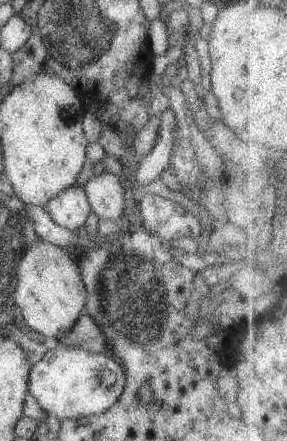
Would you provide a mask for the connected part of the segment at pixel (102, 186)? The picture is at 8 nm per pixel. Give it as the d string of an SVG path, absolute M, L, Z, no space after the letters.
M106 171L93 174L82 187L92 212L101 220L114 221L124 211L123 193L125 185L119 183L115 174Z

